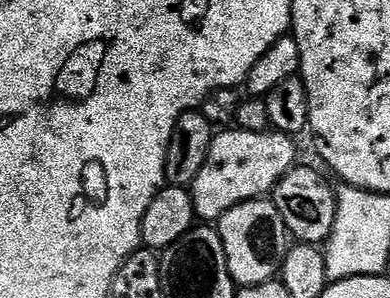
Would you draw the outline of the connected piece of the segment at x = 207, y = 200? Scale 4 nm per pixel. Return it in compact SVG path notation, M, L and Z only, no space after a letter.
M227 127L211 138L205 167L189 186L196 218L203 223L218 223L221 215L246 201L266 198L275 185L297 164L295 145L285 133L254 133L238 127Z

